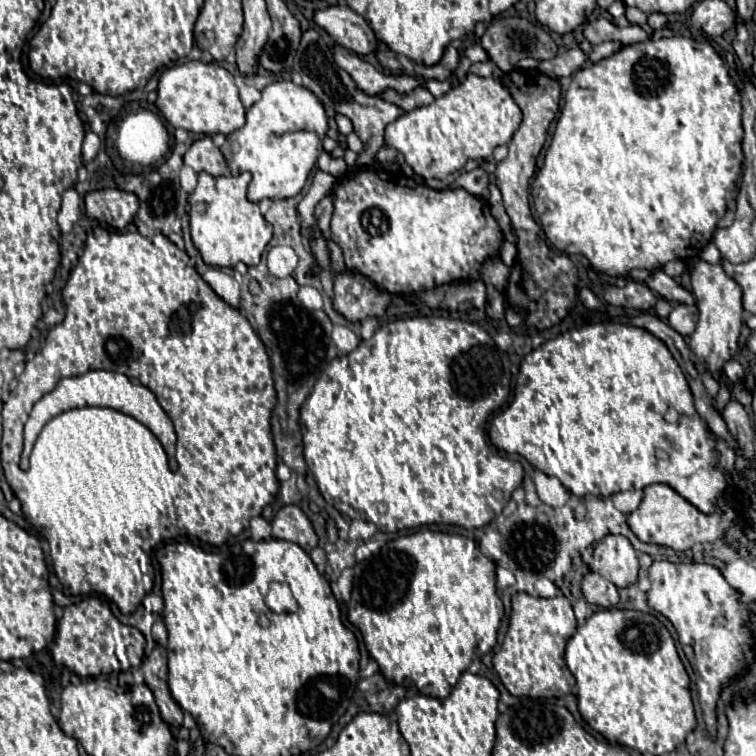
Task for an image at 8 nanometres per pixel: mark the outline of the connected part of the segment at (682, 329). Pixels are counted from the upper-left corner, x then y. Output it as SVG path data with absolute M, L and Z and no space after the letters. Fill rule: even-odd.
M678 304L668 316L670 326L682 336L690 336L694 332L696 320L698 320L698 308L694 304Z

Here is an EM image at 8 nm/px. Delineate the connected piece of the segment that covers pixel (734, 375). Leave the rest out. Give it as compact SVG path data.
M730 360L730 362L724 366L724 372L726 372L726 376L730 378L730 382L736 384L736 382L742 378L742 374L744 374L744 366L742 366L740 362Z

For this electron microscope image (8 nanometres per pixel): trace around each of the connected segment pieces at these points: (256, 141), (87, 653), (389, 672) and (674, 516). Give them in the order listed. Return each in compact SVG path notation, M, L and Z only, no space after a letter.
M302 98L300 102L292 102L292 126L306 126L306 130L274 130L274 126L270 126L270 118L266 118L266 104L258 102L258 106L246 110L246 124L228 134L226 144L220 148L232 174L252 174L248 188L250 202L260 202L262 198L274 200L296 196L314 170L318 156L324 152L322 140L328 132L328 116L318 98Z
M90 596L64 608L52 656L58 664L64 664L78 676L100 676L140 666L145 644L145 638L137 628L122 624L104 600Z
M422 528L418 532L404 534L394 540L384 542L380 546L380 550L376 554L372 554L372 558L358 562L354 572L356 572L354 574L354 590L352 590L352 598L348 604L348 620L362 632L362 638L364 638L366 648L370 650L370 656L378 662L380 672L386 674L386 678L390 678L390 682L398 682L402 686L416 688L422 694L428 694L434 698L446 698L450 694L450 688L454 686L454 682L458 682L460 672L468 670L472 660L482 658L496 646L500 620L504 616L504 604L502 604L498 588L496 588L496 564L480 552L480 548L474 540L460 536L460 534L446 534L446 532L434 532L434 530Z
M652 484L644 488L640 506L628 514L628 526L642 542L666 546L672 550L690 550L696 542L718 542L722 540L722 530L726 530L732 520L734 510L730 510L724 502L716 504L714 514L702 514L666 484Z

